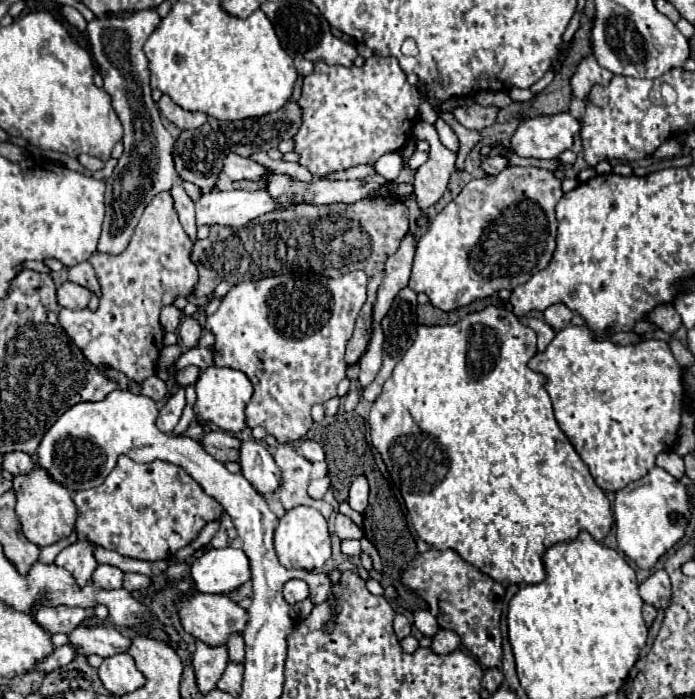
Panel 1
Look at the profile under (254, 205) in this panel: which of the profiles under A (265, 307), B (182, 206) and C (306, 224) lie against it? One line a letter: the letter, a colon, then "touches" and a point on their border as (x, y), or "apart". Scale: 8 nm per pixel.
A: apart
B: touches (195, 215)
C: touches (243, 225)

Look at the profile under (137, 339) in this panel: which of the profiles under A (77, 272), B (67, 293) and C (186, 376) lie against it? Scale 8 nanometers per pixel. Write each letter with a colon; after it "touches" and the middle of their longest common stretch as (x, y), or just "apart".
A: touches (96, 278)
B: touches (72, 308)
C: apart

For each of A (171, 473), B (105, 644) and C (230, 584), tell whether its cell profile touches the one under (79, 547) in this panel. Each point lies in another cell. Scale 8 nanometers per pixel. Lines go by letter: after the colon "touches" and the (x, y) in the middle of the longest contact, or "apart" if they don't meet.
A: touches (89, 540)
B: apart
C: apart

